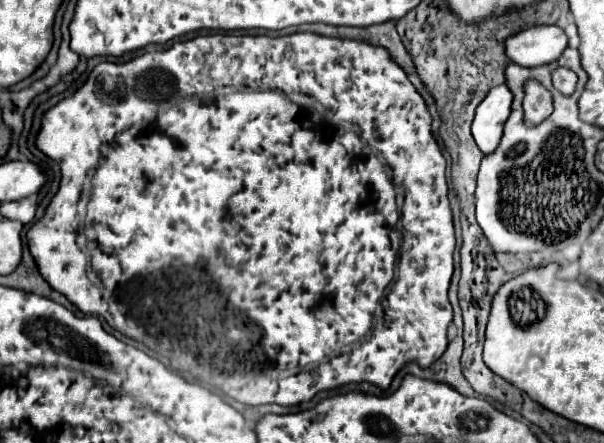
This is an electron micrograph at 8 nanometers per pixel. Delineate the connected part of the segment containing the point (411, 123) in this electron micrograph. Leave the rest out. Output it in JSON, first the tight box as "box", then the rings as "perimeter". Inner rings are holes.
{"box":[27,32,455,406],"perimeter":[[[311,32],[279,36],[279,38],[215,34],[215,36],[197,36],[197,38],[187,40],[187,42],[175,42],[169,50],[143,54],[143,56],[133,58],[127,64],[103,62],[89,74],[87,82],[71,98],[61,100],[57,106],[53,106],[51,110],[45,112],[41,132],[37,134],[37,148],[43,154],[47,154],[49,158],[61,162],[61,188],[55,194],[55,198],[51,200],[45,216],[27,232],[29,250],[31,250],[31,254],[33,254],[33,258],[35,258],[37,266],[39,266],[41,276],[49,282],[51,288],[61,292],[85,316],[101,316],[101,318],[105,318],[105,322],[111,328],[119,330],[121,334],[125,334],[125,336],[129,336],[129,338],[133,338],[137,342],[143,342],[145,346],[149,346],[157,354],[163,354],[163,356],[171,358],[171,366],[175,370],[191,372],[195,378],[199,378],[199,380],[203,380],[207,384],[213,384],[213,386],[221,386],[221,388],[225,386],[223,390],[227,390],[227,394],[235,396],[237,400],[241,400],[245,404],[275,402],[275,404],[281,404],[281,406],[293,406],[293,404],[311,400],[321,390],[335,388],[335,386],[341,386],[341,384],[347,384],[347,382],[373,382],[373,384],[377,384],[379,388],[385,390],[385,388],[389,388],[393,376],[397,374],[397,370],[405,362],[415,360],[421,366],[431,366],[443,354],[443,350],[447,348],[447,326],[453,320],[453,310],[451,310],[451,304],[449,304],[449,298],[447,298],[447,288],[449,288],[451,274],[453,274],[451,268],[453,268],[455,232],[453,232],[453,218],[451,218],[451,208],[449,208],[449,198],[447,198],[449,186],[447,186],[447,180],[445,180],[445,158],[443,158],[435,138],[431,136],[431,116],[427,112],[425,100],[417,94],[415,86],[407,80],[405,72],[389,58],[387,50],[383,50],[379,46],[371,46],[371,44],[355,42],[355,40],[325,38],[325,36],[317,36],[317,34],[311,34]],[[211,80],[215,82],[215,88],[233,86],[233,88],[237,88],[237,92],[231,92],[227,96],[219,94],[217,98],[205,100],[205,102],[195,100],[193,98],[195,90],[201,90],[201,86],[205,88],[207,84],[211,84]],[[289,88],[297,88],[295,94],[305,94],[305,96],[313,96],[313,98],[317,98],[321,94],[319,98],[324,102],[324,112],[319,114],[323,116],[323,121],[334,125],[337,116],[337,118],[341,118],[345,122],[341,122],[341,125],[337,127],[339,130],[305,128],[307,124],[305,124],[303,110],[287,98],[287,94],[291,94],[291,92],[287,92]],[[101,148],[107,148],[109,154],[99,164]],[[381,164],[385,167],[389,166],[393,170],[393,180],[397,184],[395,185],[395,191],[397,186],[405,186],[405,204],[399,210],[401,212],[401,224],[403,224],[401,254],[399,254],[401,226],[397,226],[399,212],[397,212],[395,194],[393,194],[392,172],[389,168],[385,170]],[[91,170],[95,170],[93,214],[89,212],[89,216],[87,216],[85,234],[87,234],[89,246],[91,246],[93,266],[95,266],[97,272],[101,272],[101,284],[93,284],[87,278],[87,274],[85,274],[87,258],[79,258],[79,246],[77,246],[79,192],[83,188],[83,180],[87,180]],[[397,254],[399,254],[399,257],[396,262],[397,274],[393,288],[389,290],[389,294],[383,300],[383,316],[377,320],[375,328],[371,328],[373,326],[373,312],[377,310],[379,300],[383,296],[383,290],[385,290],[385,286],[389,284],[389,280],[393,276],[393,264],[395,264]],[[203,263],[212,264],[210,272],[207,272],[207,268],[203,268]],[[187,266],[193,266],[193,268],[185,270],[185,274],[183,272],[177,274],[177,276],[173,274],[173,278],[167,276],[167,272],[163,272],[167,268],[187,268]],[[211,275],[213,280],[209,280],[211,286],[207,286],[207,292],[211,292],[211,288],[213,288],[213,294],[209,294],[207,298],[195,296],[193,294],[195,284],[203,284],[203,278],[211,278]],[[219,296],[223,296],[223,300],[227,296],[227,300],[233,306],[225,304],[225,302],[211,302],[211,300],[219,300]],[[247,316],[256,324],[249,324]],[[215,330],[221,334],[221,338],[215,338]],[[359,340],[363,340],[363,342],[359,346],[351,348],[349,352],[341,350],[343,346],[359,342]],[[273,366],[297,368],[301,372],[297,372],[293,376],[287,376],[287,378],[263,378],[265,372],[267,372],[267,370],[263,370],[263,374],[261,374],[263,382],[257,382],[255,388],[245,388],[245,386],[231,388],[231,384],[254,384],[256,372],[251,372],[251,370],[273,368]]]}

